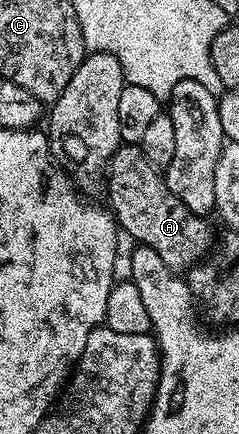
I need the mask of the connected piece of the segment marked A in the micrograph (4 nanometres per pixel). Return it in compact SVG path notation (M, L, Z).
M122 143L113 153L113 158L107 166L107 189L109 185L108 208L111 210L118 226L127 230L137 243L154 249L167 263L167 267L174 271L188 271L196 261L200 261L212 250L215 244L215 232L208 225L206 218L192 211L184 205L167 187L164 176L143 155L140 145Z

